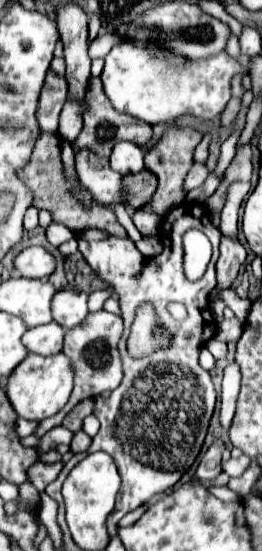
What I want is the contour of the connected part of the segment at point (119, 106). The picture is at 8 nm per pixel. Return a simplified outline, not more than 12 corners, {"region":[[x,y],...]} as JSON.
{"region":[[139,45],[105,57],[119,113],[169,125],[207,121],[243,67],[227,53],[177,69]]}

